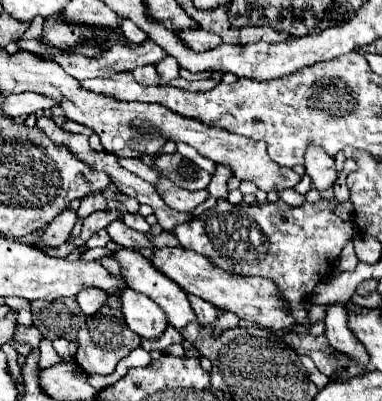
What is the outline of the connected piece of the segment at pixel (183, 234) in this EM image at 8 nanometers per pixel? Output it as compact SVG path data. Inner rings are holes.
M220 198L216 206L208 210L208 234L204 218L192 218L174 228L182 248L210 258L210 262L224 272L272 280L278 286L280 296L288 302L290 314L300 324L306 322L306 298L328 274L330 264L340 256L354 232L354 224L336 218L334 204L326 198L314 204L304 202L302 206L290 206L282 200L246 206L230 204L226 198Z

